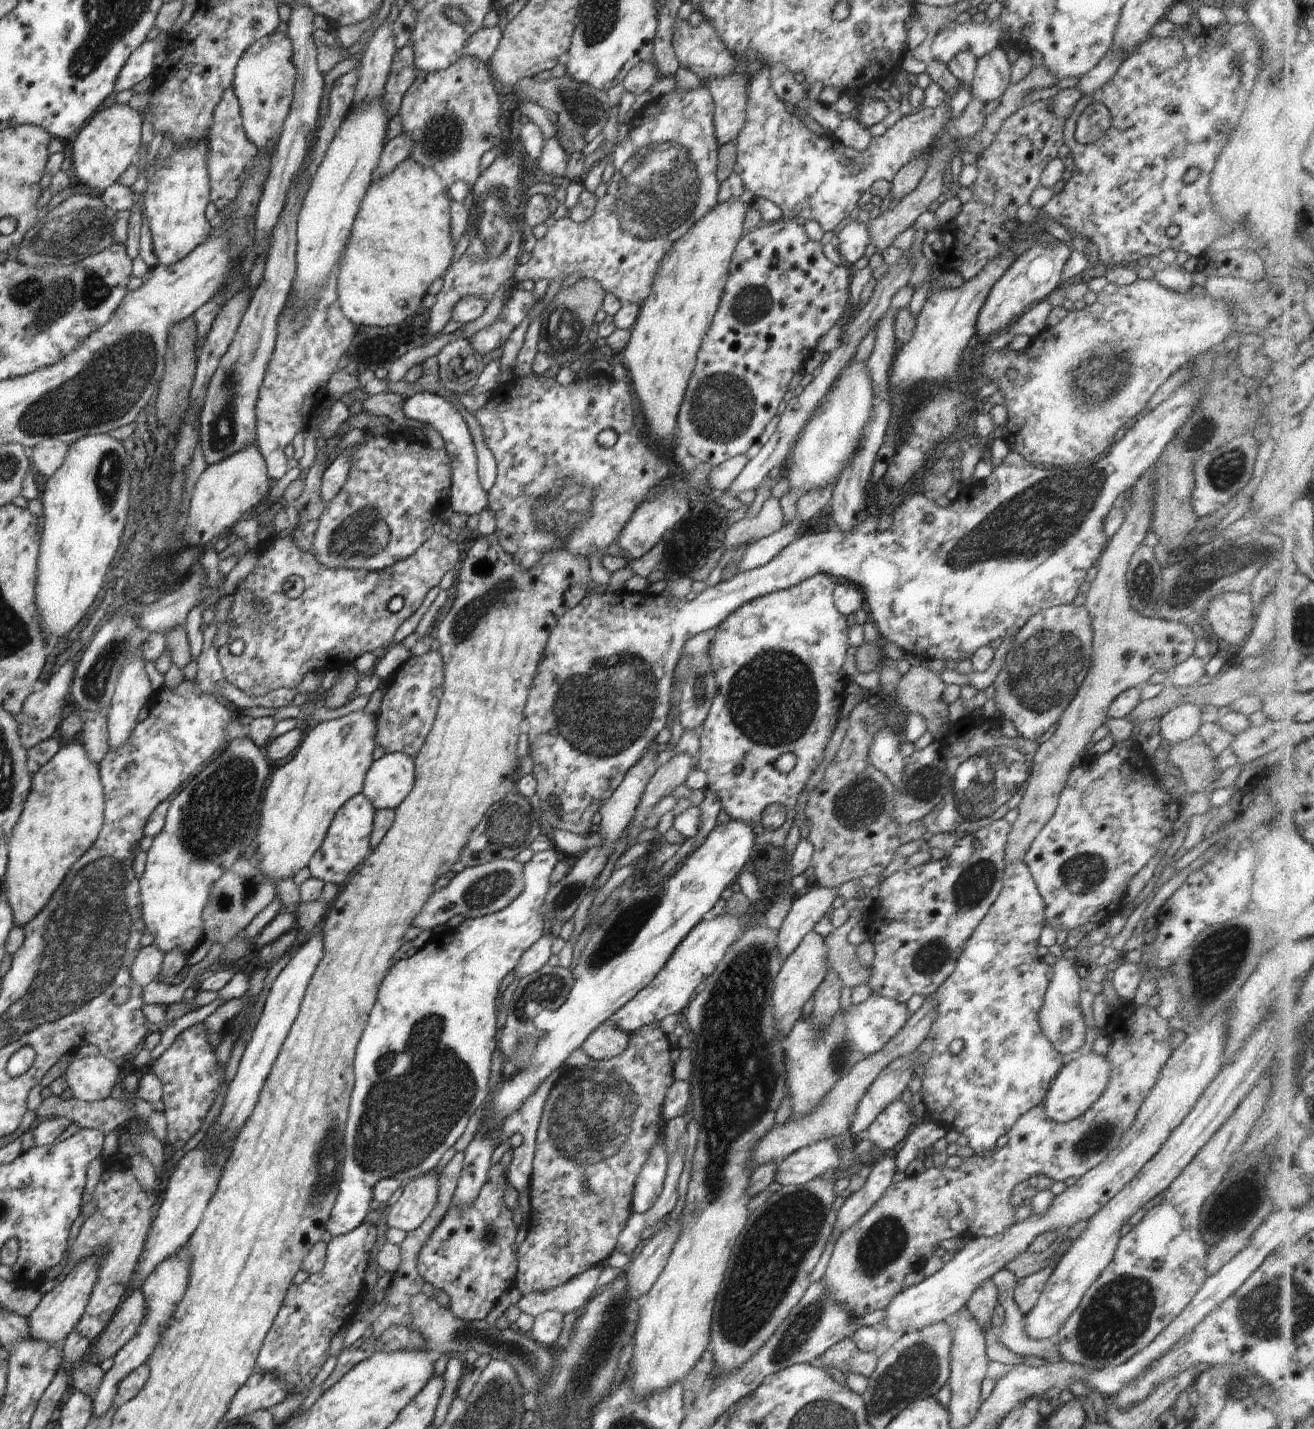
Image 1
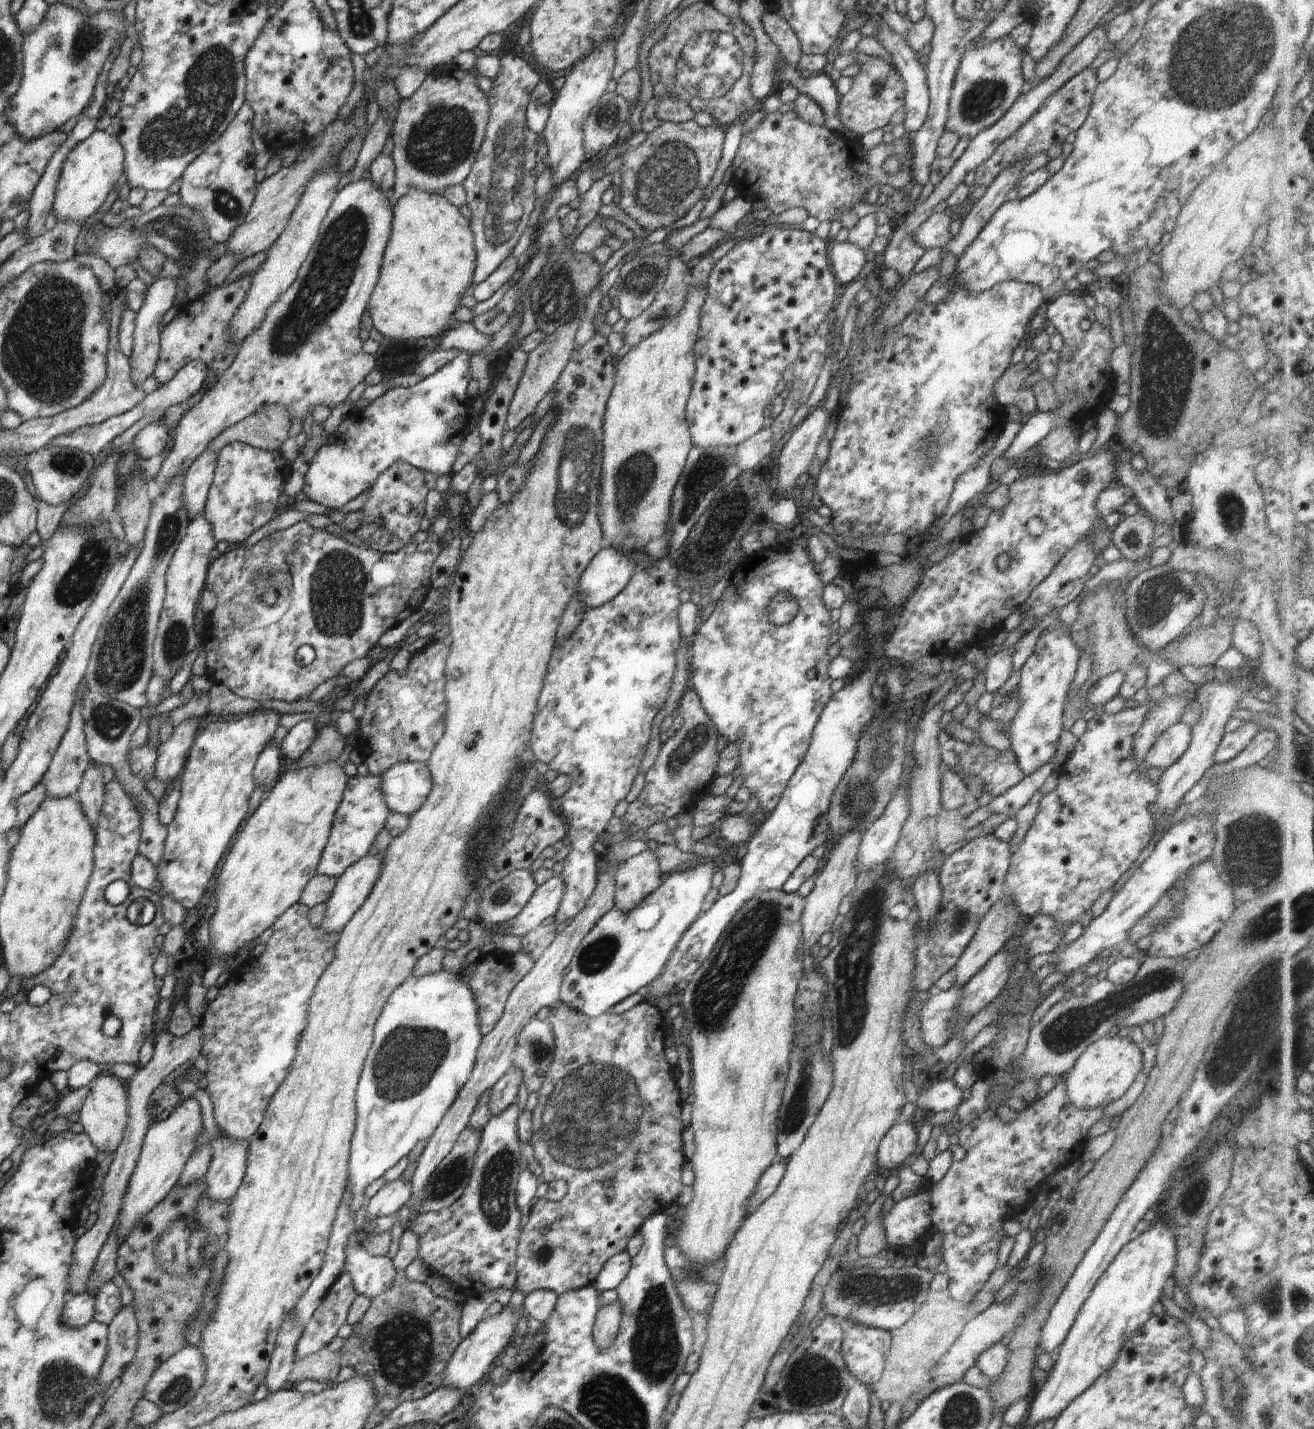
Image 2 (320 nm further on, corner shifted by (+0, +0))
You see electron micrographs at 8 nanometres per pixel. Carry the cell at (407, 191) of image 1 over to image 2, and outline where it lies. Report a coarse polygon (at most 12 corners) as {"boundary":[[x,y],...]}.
{"boundary":[[442,192],[393,203],[367,310],[442,336],[472,290],[470,222]]}

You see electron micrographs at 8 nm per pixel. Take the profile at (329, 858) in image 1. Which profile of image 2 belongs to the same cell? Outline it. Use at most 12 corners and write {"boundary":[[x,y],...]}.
{"boundary":[[378,775],[350,778],[316,875],[364,858],[390,811]]}

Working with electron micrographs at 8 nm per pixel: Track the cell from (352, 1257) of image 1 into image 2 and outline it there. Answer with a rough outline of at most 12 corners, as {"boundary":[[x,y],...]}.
{"boundary":[[400,1176],[384,1184],[366,1206],[364,1224],[393,1217],[411,1196]]}

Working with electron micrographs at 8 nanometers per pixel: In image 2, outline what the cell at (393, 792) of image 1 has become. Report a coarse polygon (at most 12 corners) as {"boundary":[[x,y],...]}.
{"boundary":[[426,763],[379,775],[384,804],[410,817],[432,790]]}

